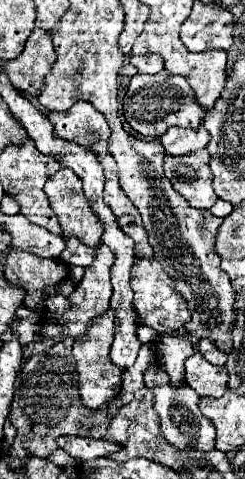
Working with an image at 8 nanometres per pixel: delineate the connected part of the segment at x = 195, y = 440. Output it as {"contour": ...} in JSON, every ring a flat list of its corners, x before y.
{"contour":[[153,363,147,371,145,371,145,385,149,389,153,389,155,395,155,411,161,417,161,431,163,437,167,439,167,443,171,443,175,449,183,451,183,449,197,449,197,451,213,451,215,447,215,429,213,423,201,415,197,401,199,395,193,393,193,389,189,389,189,385,173,391,169,389,169,375,165,371,161,371,161,367,157,363]]}

